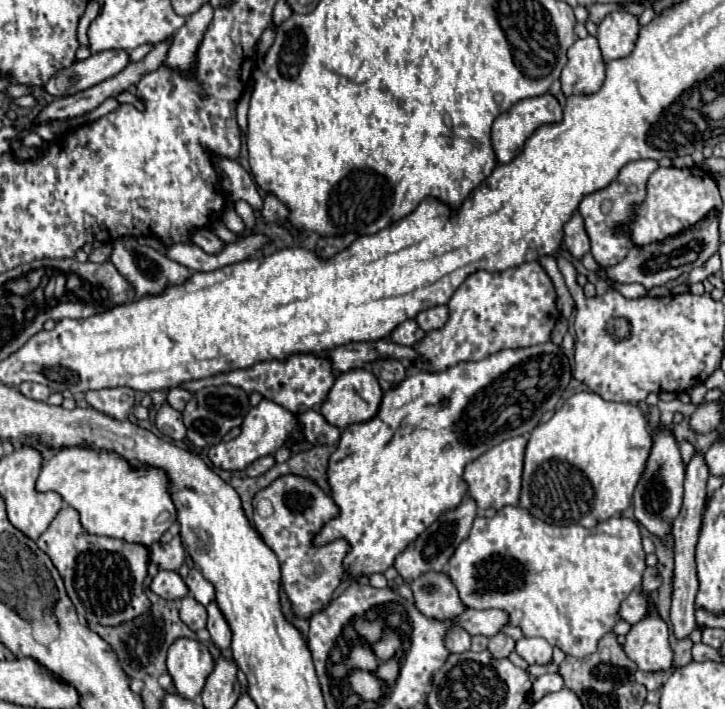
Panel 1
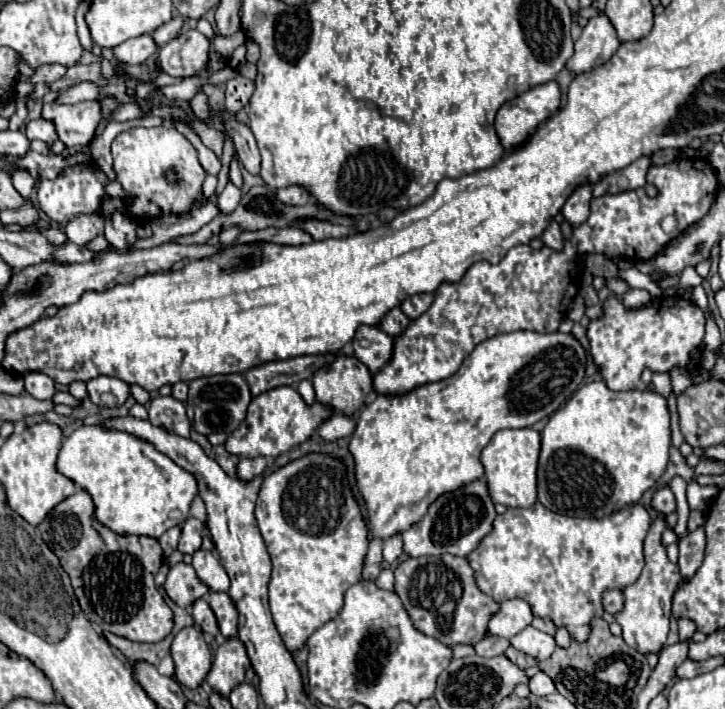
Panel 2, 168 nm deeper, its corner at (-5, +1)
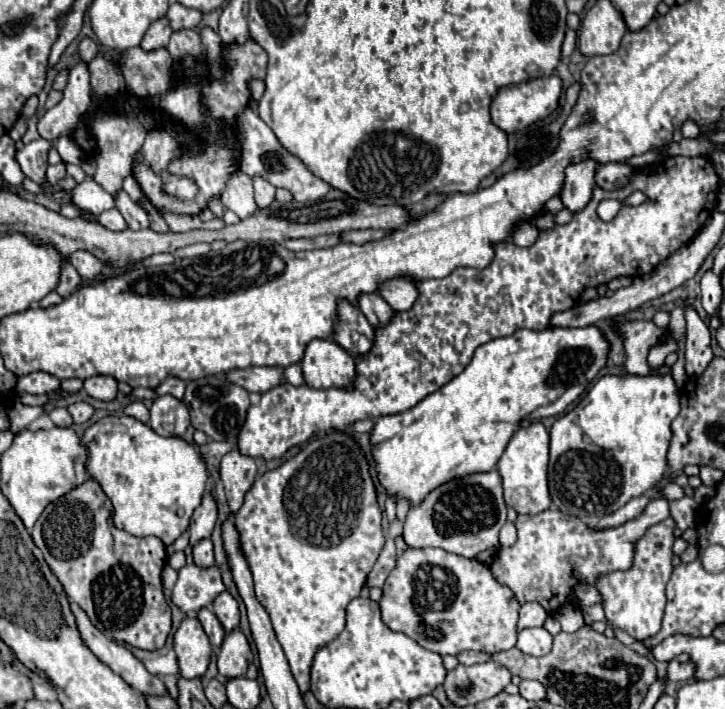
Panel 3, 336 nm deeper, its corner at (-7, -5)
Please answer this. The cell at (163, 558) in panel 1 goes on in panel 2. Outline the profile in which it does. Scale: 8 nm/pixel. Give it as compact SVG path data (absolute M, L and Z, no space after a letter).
M188 517L184 527L182 527L182 537L180 537L180 543L178 543L178 551L182 555L194 555L198 549L200 549L200 543L202 543L202 527L204 523L194 519L194 517Z

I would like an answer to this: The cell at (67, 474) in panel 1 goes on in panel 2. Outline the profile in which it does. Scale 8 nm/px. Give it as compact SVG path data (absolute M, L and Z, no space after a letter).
M102 425L76 429L60 449L56 471L72 479L86 493L90 493L94 501L96 519L118 535L148 535L158 539L170 527L176 527L186 521L190 503L198 495L194 475L178 467L170 457L156 451L154 445L122 431L106 431Z

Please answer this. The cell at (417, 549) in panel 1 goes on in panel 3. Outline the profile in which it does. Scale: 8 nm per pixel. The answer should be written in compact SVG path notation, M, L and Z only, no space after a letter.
M496 469L456 477L432 489L418 505L412 505L404 521L408 547L440 547L462 557L476 557L480 551L498 547L498 531L506 523L502 479Z

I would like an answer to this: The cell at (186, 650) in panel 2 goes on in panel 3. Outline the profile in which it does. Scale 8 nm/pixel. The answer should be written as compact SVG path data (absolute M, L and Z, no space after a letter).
M184 617L174 633L174 651L180 663L180 675L186 679L202 677L208 669L212 647L196 617Z

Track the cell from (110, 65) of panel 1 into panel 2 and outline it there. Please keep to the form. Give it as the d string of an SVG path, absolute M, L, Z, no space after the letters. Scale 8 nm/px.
M152 35L146 37L134 37L130 41L124 41L122 45L114 47L114 57L118 65L142 65L154 51L156 51L156 43L152 39Z

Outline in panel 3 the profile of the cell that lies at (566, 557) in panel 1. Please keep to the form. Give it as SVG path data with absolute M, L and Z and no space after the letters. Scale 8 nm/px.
M656 497L648 503L644 513L634 521L628 521L616 529L594 531L580 519L562 511L542 511L540 515L518 515L516 529L518 541L508 549L498 549L492 561L492 573L500 583L510 587L520 603L538 601L546 611L554 613L570 597L576 583L594 583L598 575L628 569L632 565L634 541L644 531L670 517L670 503L664 497Z

